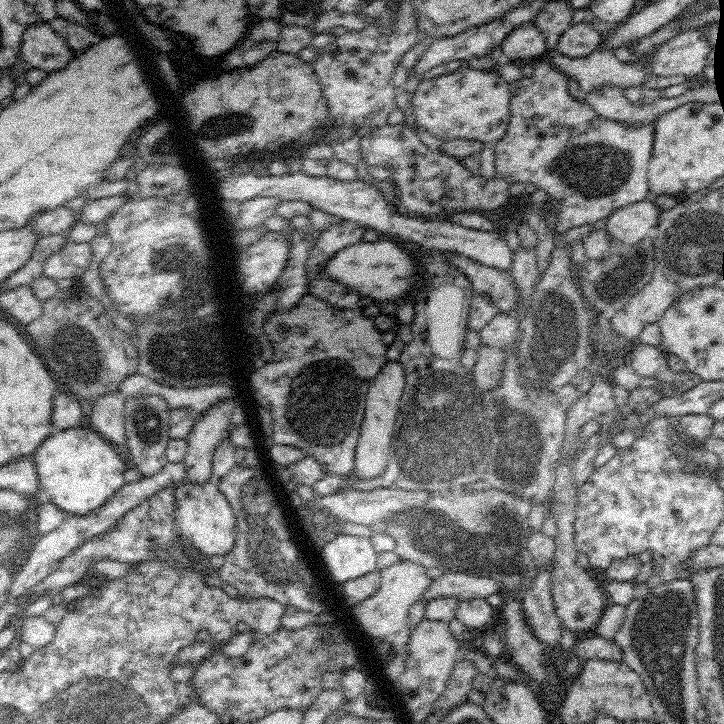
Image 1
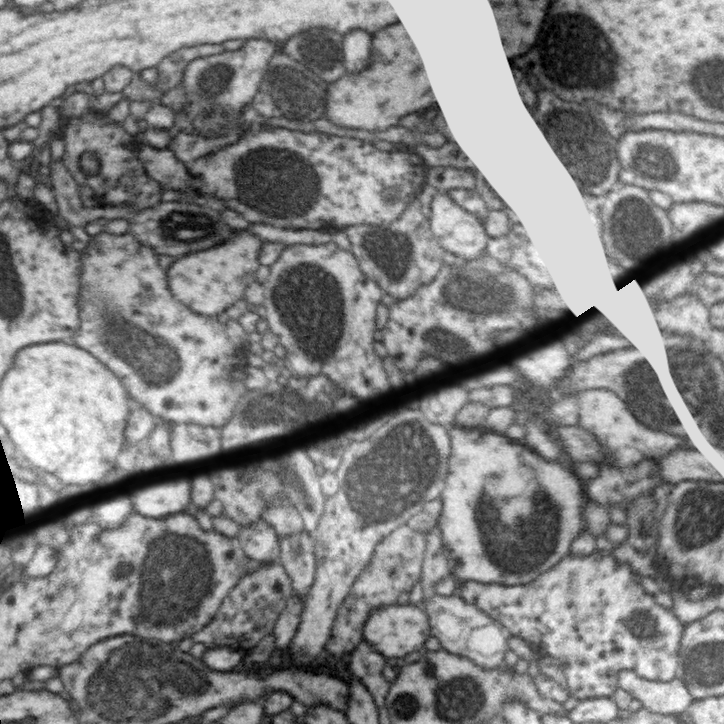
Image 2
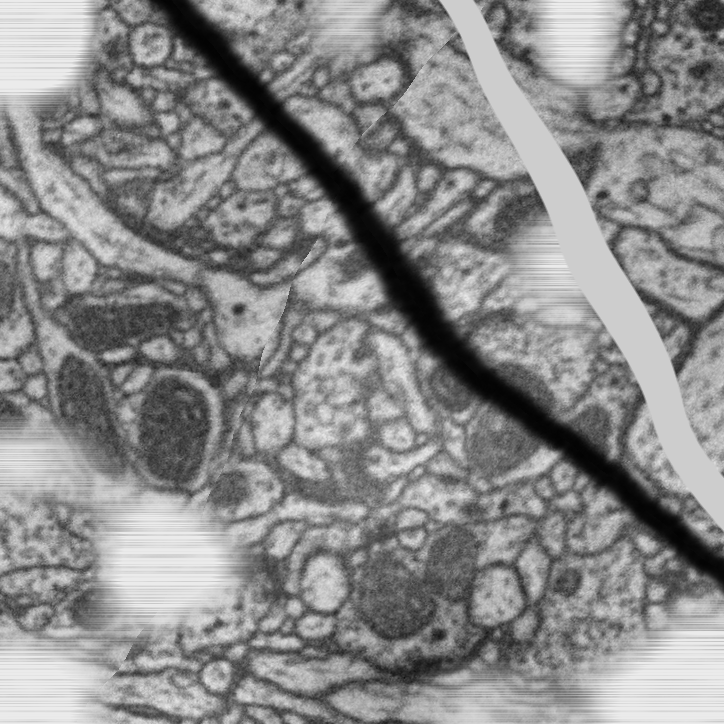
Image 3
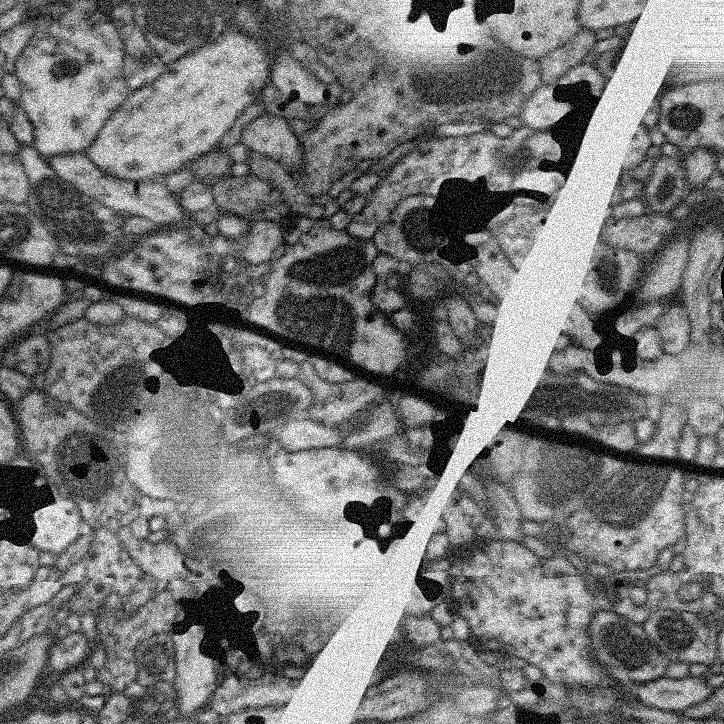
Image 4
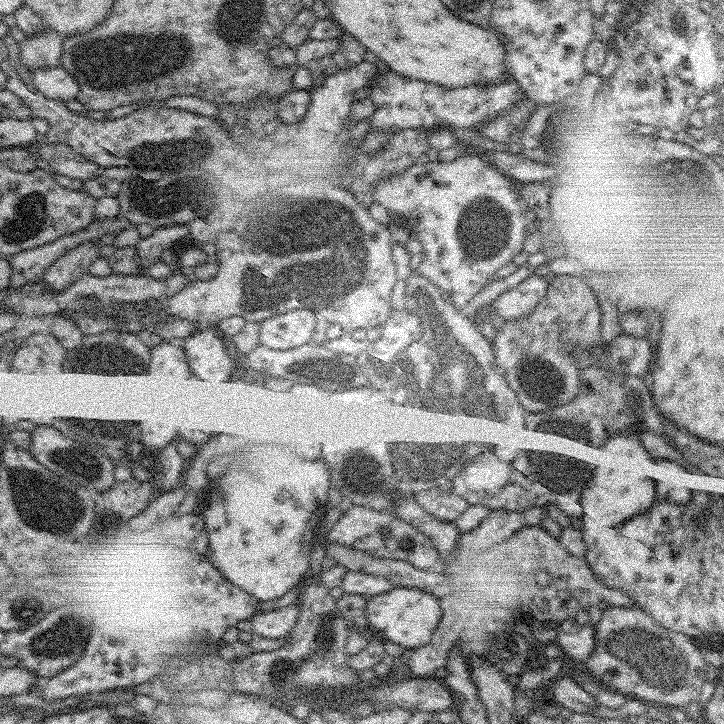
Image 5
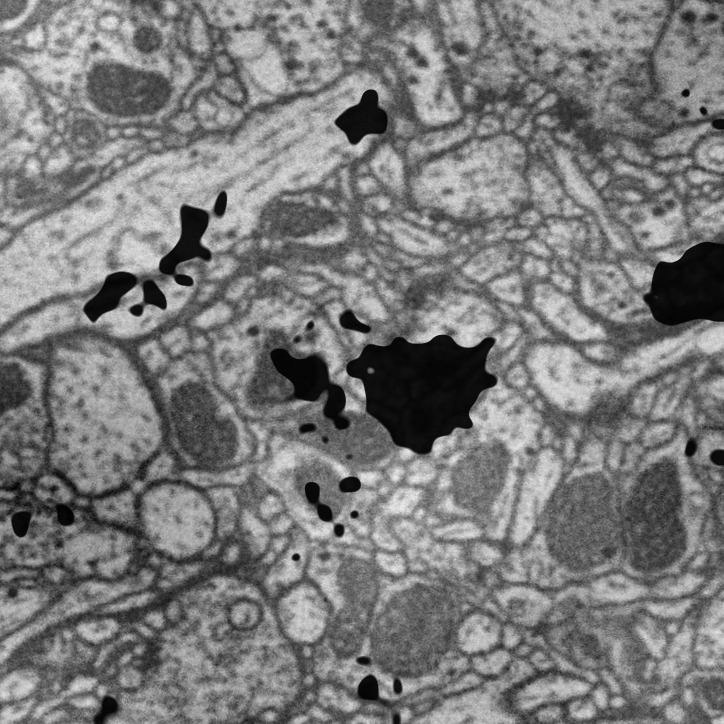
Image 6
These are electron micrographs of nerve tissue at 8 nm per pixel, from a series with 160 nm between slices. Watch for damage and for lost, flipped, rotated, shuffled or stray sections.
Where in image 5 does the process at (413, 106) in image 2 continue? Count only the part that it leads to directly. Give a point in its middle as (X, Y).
(414, 32)

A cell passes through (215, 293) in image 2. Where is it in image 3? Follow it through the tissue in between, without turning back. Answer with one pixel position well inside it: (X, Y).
(697, 293)

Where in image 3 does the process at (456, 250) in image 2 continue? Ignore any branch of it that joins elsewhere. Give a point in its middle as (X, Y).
(382, 79)

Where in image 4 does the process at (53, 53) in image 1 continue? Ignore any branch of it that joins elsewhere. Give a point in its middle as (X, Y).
(153, 202)

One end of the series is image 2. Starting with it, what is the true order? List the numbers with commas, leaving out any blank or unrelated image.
2, 5, 4, 3, 6, 1

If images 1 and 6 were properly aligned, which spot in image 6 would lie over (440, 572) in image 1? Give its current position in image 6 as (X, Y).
(563, 663)

